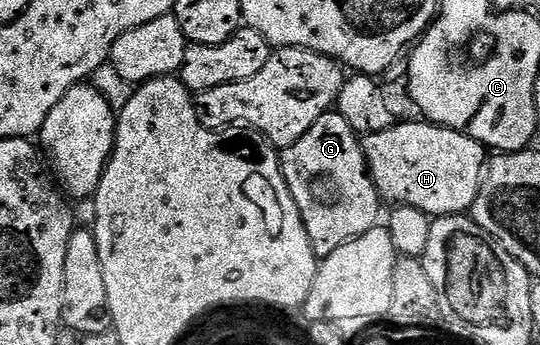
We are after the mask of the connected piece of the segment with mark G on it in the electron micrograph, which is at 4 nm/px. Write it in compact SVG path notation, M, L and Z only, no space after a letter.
M326 112L319 116L298 142L284 147L282 154L281 175L287 180L318 260L378 225L377 213L383 207L383 199L369 175L361 138L343 115Z

